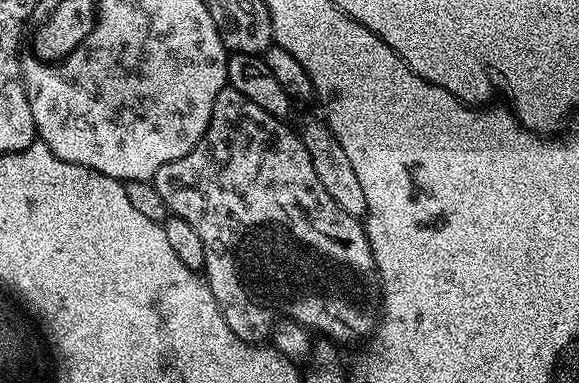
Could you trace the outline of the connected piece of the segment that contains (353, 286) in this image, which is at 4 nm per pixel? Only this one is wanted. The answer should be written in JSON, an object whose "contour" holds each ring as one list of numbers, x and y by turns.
{"contour":[[224,86,221,92,217,92,217,100,213,100,213,112,207,125,207,131,201,136,201,140,181,160,173,160,163,167,157,168,154,176,157,192,161,192,161,200,165,200,168,211,171,214,181,216,181,220,189,220,197,236,201,236,201,244,205,244,205,264,202,273,205,275,207,287,213,292,213,300,217,300,217,308,229,324,229,328,241,340,252,344,259,344,270,335,276,322,284,318,288,322,296,322,306,330,322,336,336,344,343,342,355,342,358,338,366,339,374,335,377,325,377,315,381,310,381,287,377,281,375,257,371,255,369,240,364,223,358,218,349,216,349,212,341,212,337,204,333,204,333,196,325,192,321,180,317,180,317,172,313,172,313,160,309,160,309,152,305,152,305,144,294,129,287,127,288,123,282,118,265,112,265,108,257,108,253,100,245,100,241,92,234,90,232,86]]}

